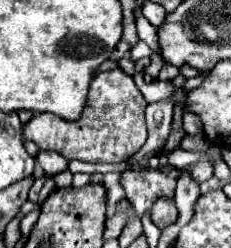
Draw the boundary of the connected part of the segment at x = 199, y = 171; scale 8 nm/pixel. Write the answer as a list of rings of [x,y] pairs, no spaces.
[[[206,158],[200,160],[200,162],[194,164],[194,166],[186,166],[184,170],[188,170],[192,176],[196,176],[196,181],[200,184],[212,176],[212,166],[210,166],[210,162],[208,162]]]

